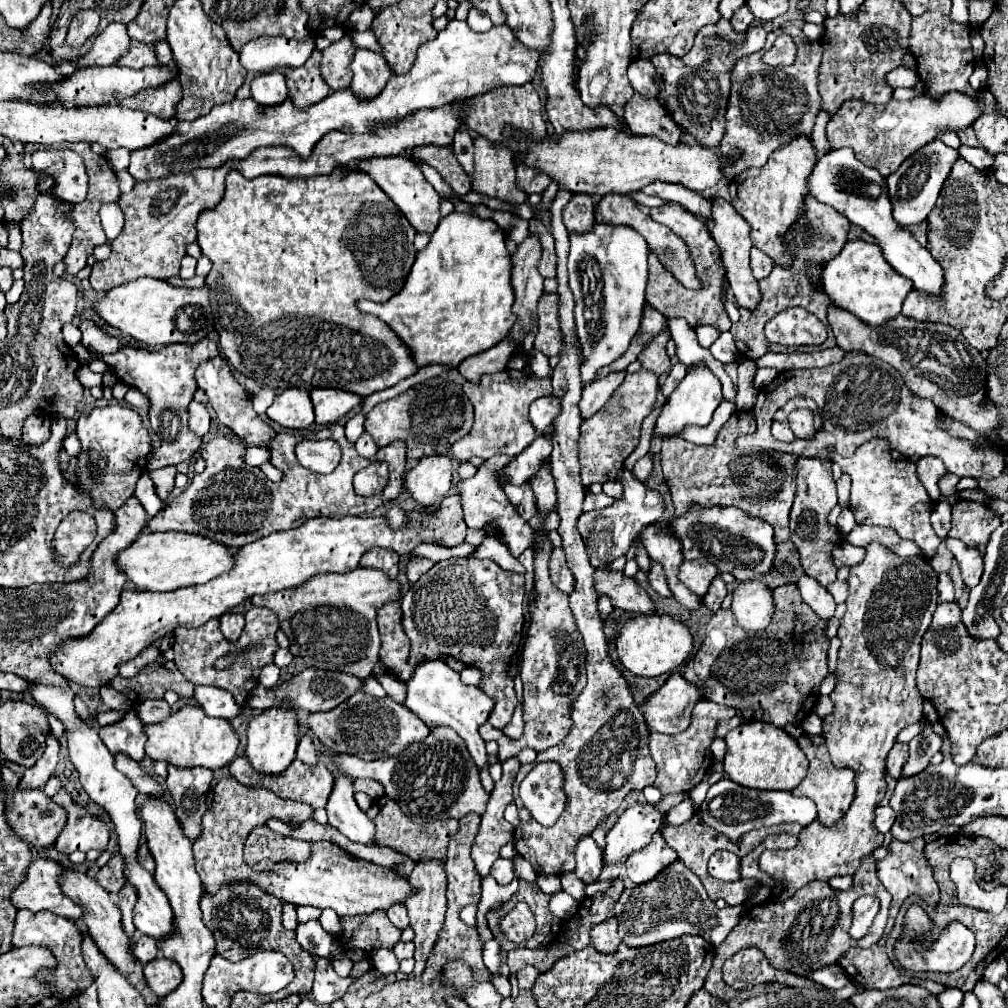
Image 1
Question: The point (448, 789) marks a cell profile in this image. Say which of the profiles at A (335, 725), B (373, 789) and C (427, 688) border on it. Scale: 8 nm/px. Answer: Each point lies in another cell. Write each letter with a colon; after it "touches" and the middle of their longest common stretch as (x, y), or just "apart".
A: touches (384, 757)
B: touches (375, 781)
C: touches (462, 740)

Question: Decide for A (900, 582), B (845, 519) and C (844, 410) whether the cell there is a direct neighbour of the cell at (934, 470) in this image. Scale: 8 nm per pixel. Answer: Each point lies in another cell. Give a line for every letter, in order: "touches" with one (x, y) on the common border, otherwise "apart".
A: apart
B: apart
C: touches (938, 458)

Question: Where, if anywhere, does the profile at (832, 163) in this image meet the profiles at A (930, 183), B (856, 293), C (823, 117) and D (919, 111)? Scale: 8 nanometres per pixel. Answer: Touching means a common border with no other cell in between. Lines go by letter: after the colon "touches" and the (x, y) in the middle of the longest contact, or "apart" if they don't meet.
A: touches (892, 208)
B: touches (892, 266)
C: touches (824, 154)
D: touches (860, 160)

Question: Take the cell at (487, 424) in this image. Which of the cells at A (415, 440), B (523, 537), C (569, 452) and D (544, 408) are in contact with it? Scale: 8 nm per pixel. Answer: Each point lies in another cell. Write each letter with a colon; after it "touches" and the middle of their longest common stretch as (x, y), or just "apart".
A: touches (473, 418)
B: touches (498, 455)
C: touches (551, 385)
D: touches (529, 412)

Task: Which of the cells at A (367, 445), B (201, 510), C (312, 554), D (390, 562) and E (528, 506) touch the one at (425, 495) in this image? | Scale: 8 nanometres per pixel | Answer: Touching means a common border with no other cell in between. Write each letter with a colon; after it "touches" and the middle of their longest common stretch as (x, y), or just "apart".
A: apart
B: touches (404, 480)
C: touches (435, 505)
D: apart
E: apart

